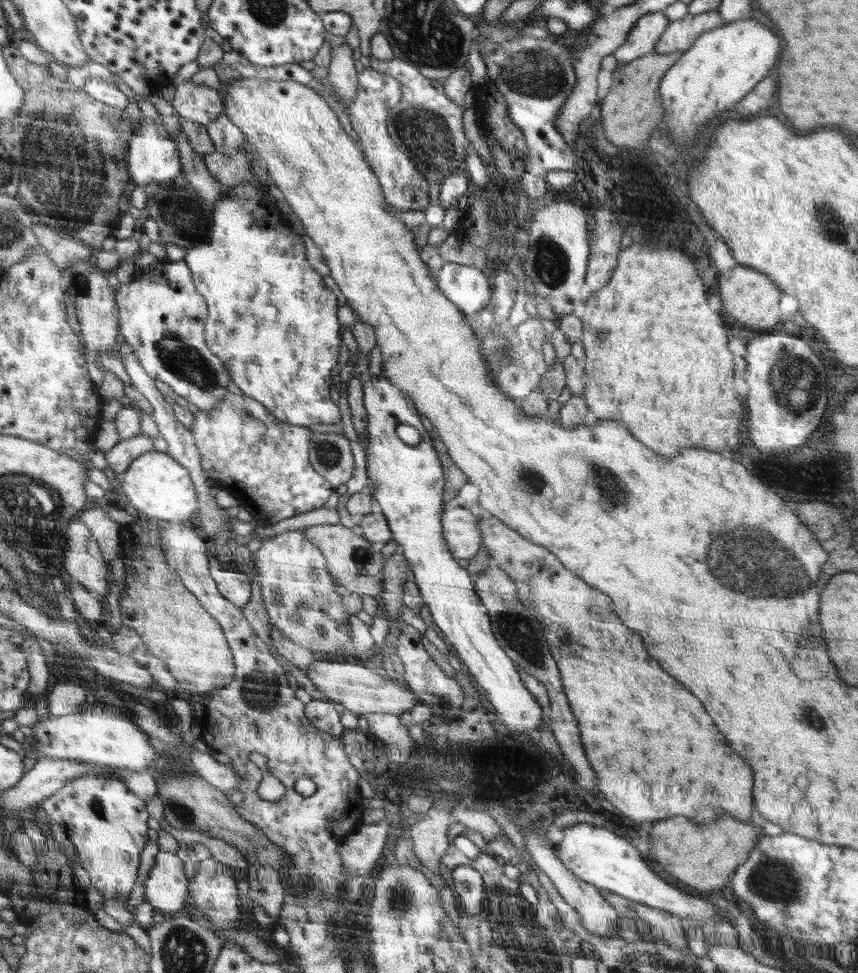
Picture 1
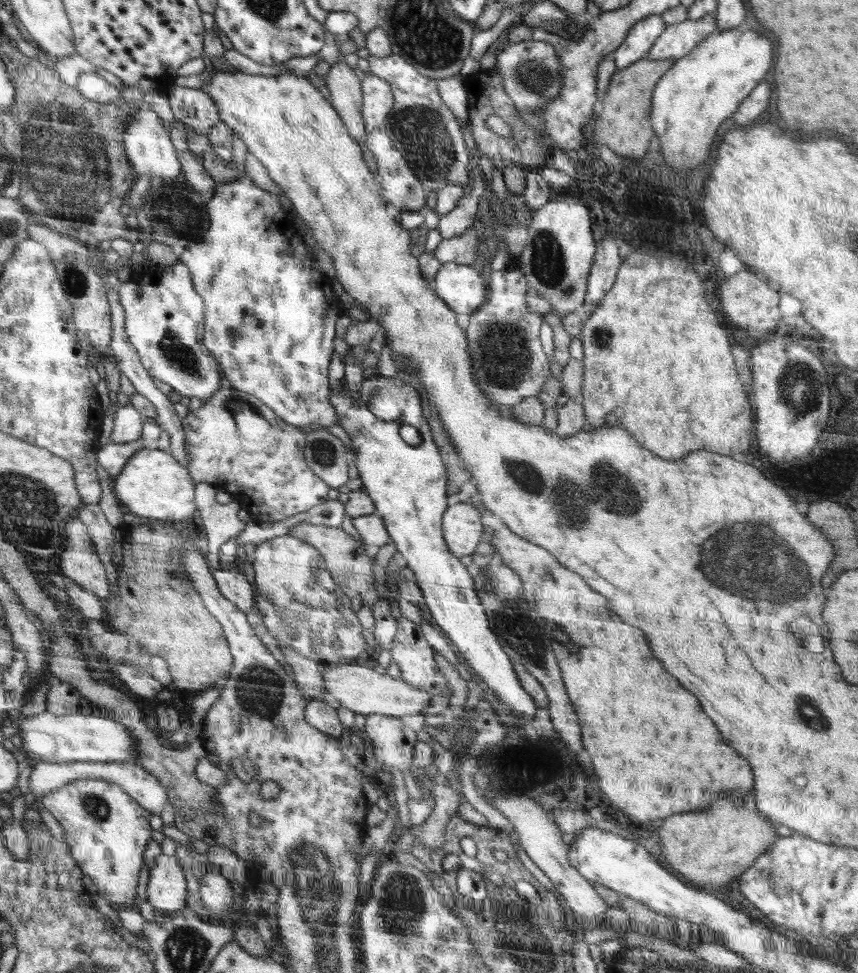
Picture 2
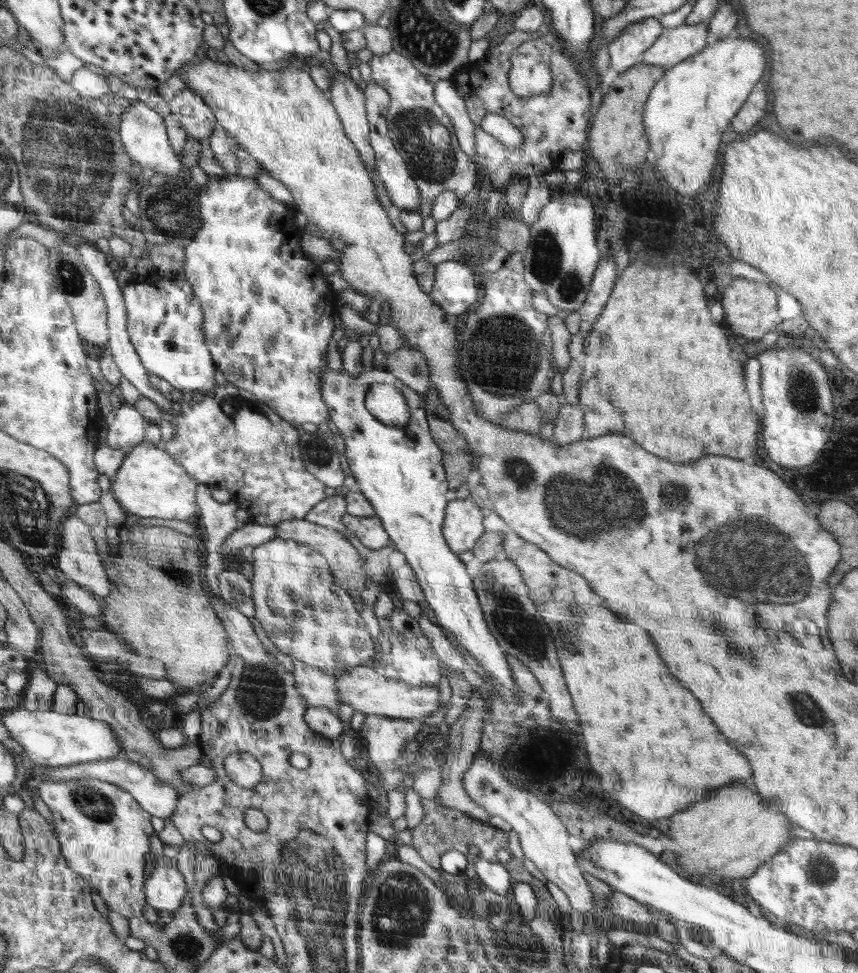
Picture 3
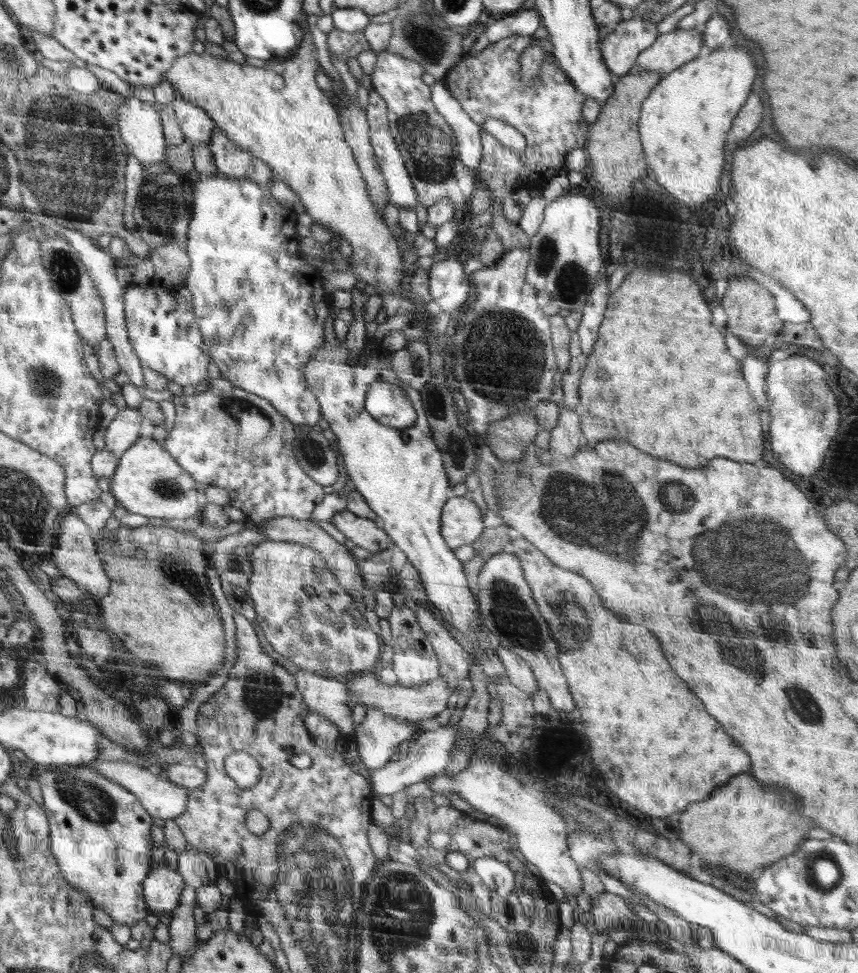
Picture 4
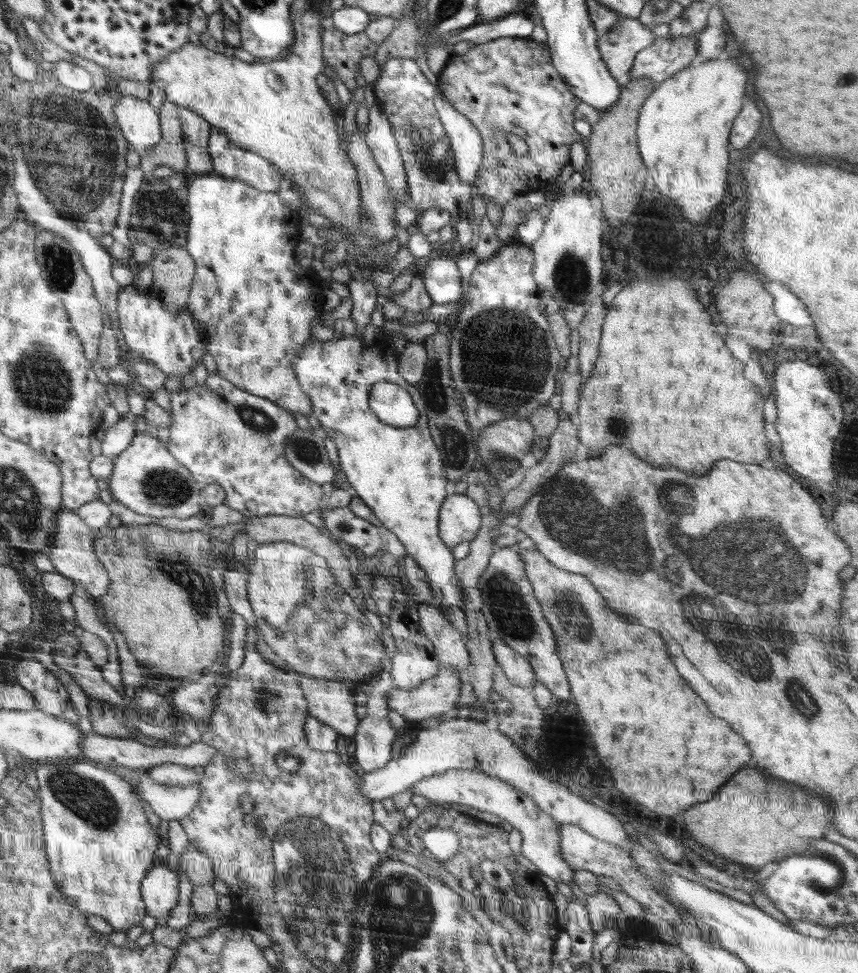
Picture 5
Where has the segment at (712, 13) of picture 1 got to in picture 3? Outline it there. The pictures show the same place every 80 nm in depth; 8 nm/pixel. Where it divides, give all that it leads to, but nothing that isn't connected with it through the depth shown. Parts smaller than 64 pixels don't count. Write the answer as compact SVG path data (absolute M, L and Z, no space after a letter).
M708 23L686 24L664 30L660 36L641 56L641 63L663 66L666 69L677 66L705 48L709 36Z

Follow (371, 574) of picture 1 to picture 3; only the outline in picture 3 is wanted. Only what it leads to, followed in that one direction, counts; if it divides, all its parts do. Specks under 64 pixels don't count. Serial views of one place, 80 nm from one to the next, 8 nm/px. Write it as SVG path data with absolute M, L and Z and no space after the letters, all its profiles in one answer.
M294 519L291 521L282 521L274 525L276 536L282 540L296 540L302 544L308 544L312 548L325 556L328 561L329 567L332 569L334 577L337 577L337 583L344 588L356 588L356 590L362 591L364 588L364 580L366 580L366 574L362 570L362 560L360 556L356 554L356 550L352 548L352 544L348 542L347 538L344 538L344 534L340 536L338 531L332 528L326 528L319 524L314 524L306 519Z

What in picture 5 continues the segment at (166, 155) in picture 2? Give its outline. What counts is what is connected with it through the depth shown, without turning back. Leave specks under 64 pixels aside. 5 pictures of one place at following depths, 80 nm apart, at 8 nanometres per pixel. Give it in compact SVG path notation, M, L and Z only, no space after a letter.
M122 95L113 108L117 123L126 140L140 155L154 150L162 142L160 113L148 103L148 100L132 95Z

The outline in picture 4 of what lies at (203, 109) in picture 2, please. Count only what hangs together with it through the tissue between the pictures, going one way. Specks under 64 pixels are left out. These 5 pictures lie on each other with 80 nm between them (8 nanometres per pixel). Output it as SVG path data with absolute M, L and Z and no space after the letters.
M176 96L171 103L185 140L193 145L208 144L209 138L218 127L205 110L181 96Z

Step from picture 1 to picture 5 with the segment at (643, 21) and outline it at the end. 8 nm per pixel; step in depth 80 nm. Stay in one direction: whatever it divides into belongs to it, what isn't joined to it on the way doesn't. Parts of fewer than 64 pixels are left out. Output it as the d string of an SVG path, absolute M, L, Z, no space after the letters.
M625 17L606 34L598 37L598 44L610 72L614 76L628 74L634 59L656 40L652 29L644 27L638 18Z

